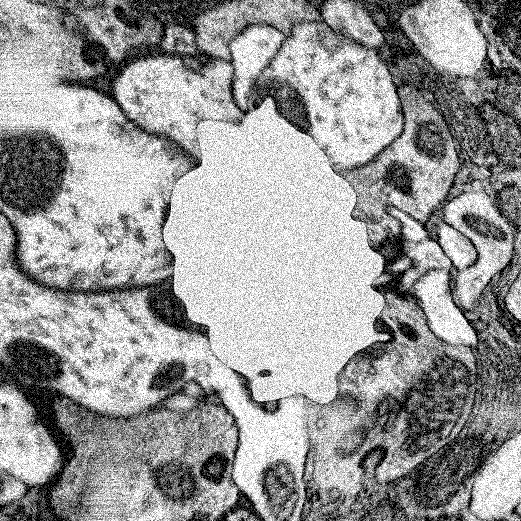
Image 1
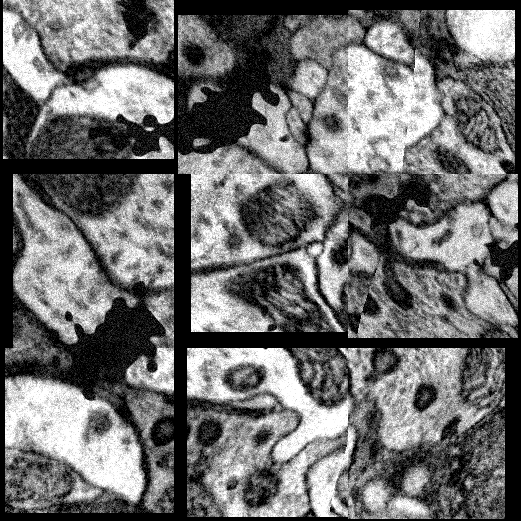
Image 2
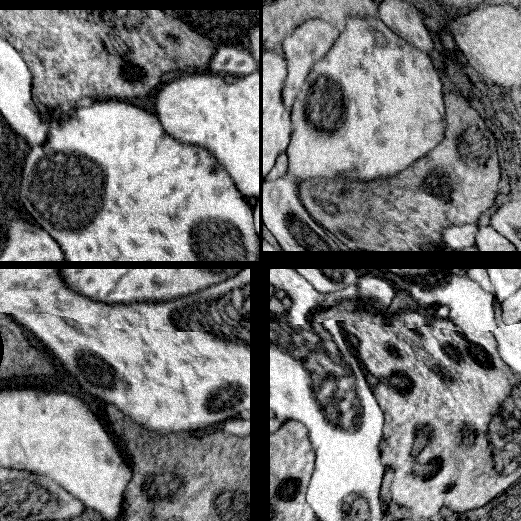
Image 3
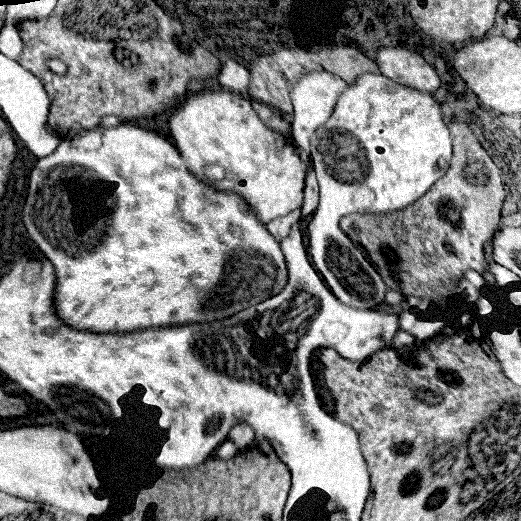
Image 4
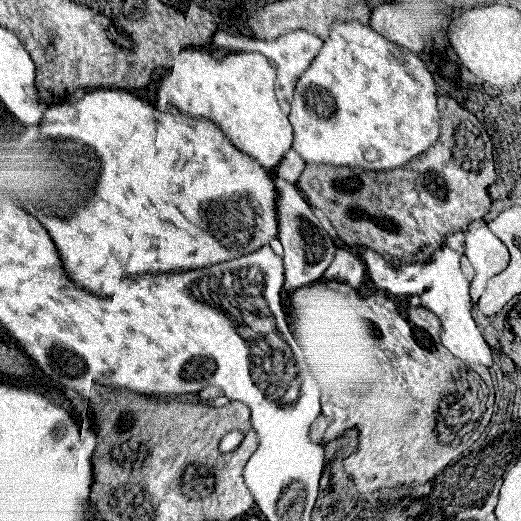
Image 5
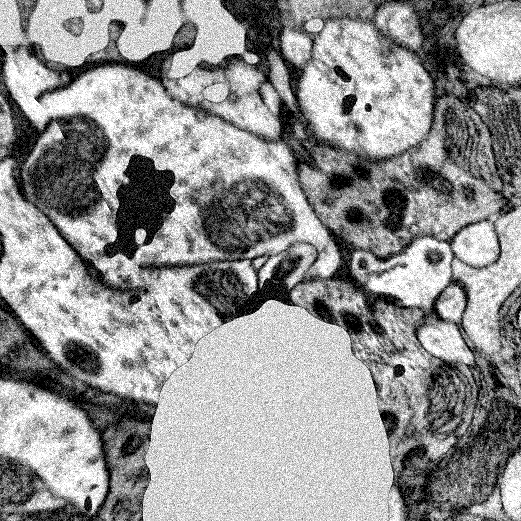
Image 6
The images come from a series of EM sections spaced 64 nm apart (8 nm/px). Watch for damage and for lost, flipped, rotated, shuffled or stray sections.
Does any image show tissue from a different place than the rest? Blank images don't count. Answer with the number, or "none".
none

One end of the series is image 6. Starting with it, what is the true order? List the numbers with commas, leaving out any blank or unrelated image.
6, 2, 5, 3, 1, 4

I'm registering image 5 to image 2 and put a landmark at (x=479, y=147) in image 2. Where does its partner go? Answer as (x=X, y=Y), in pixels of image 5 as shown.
(x=469, y=169)

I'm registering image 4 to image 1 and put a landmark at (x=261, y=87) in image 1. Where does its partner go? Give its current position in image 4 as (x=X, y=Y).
(x=326, y=132)

